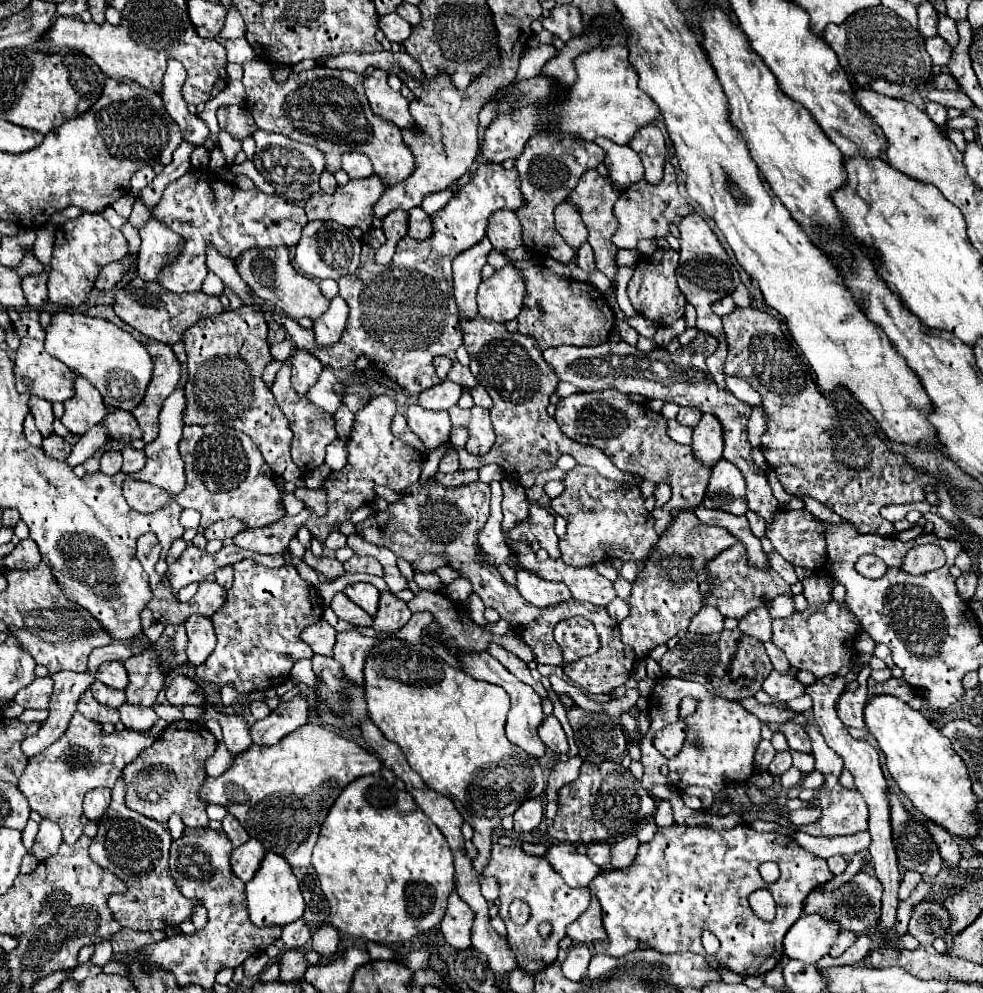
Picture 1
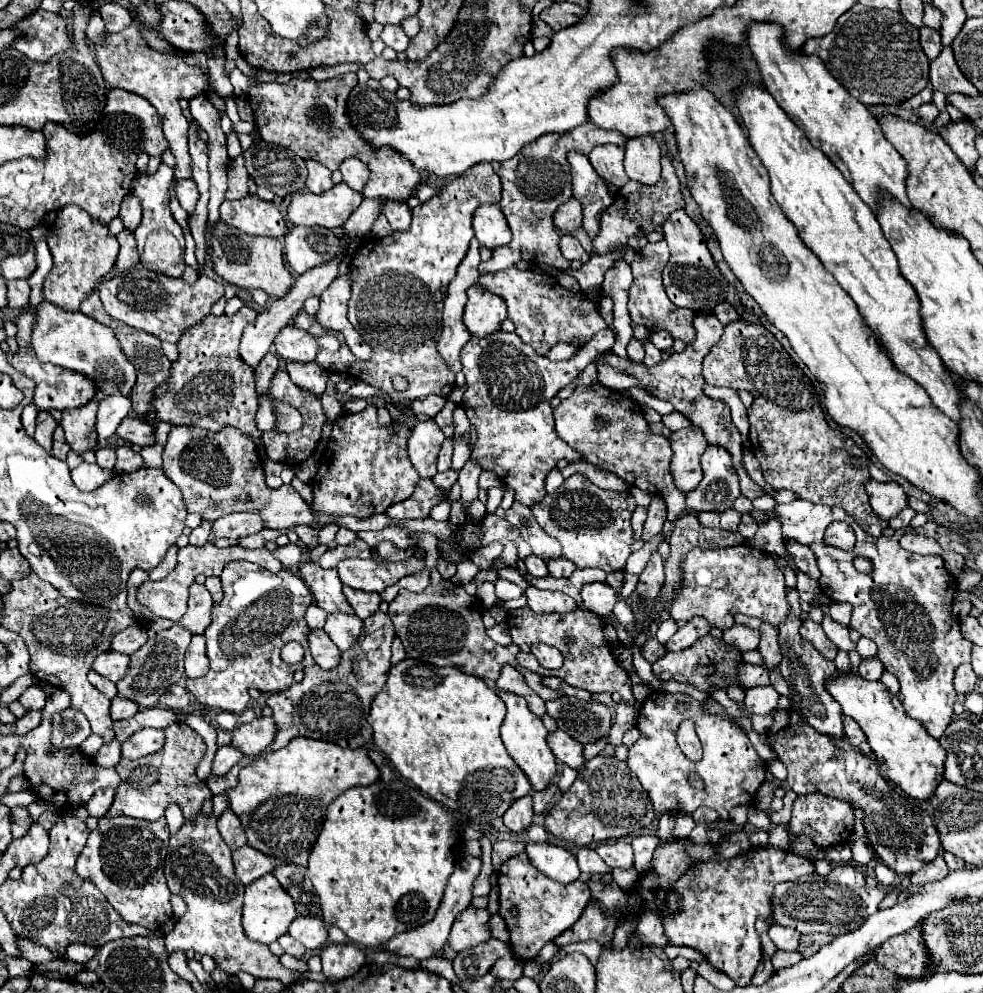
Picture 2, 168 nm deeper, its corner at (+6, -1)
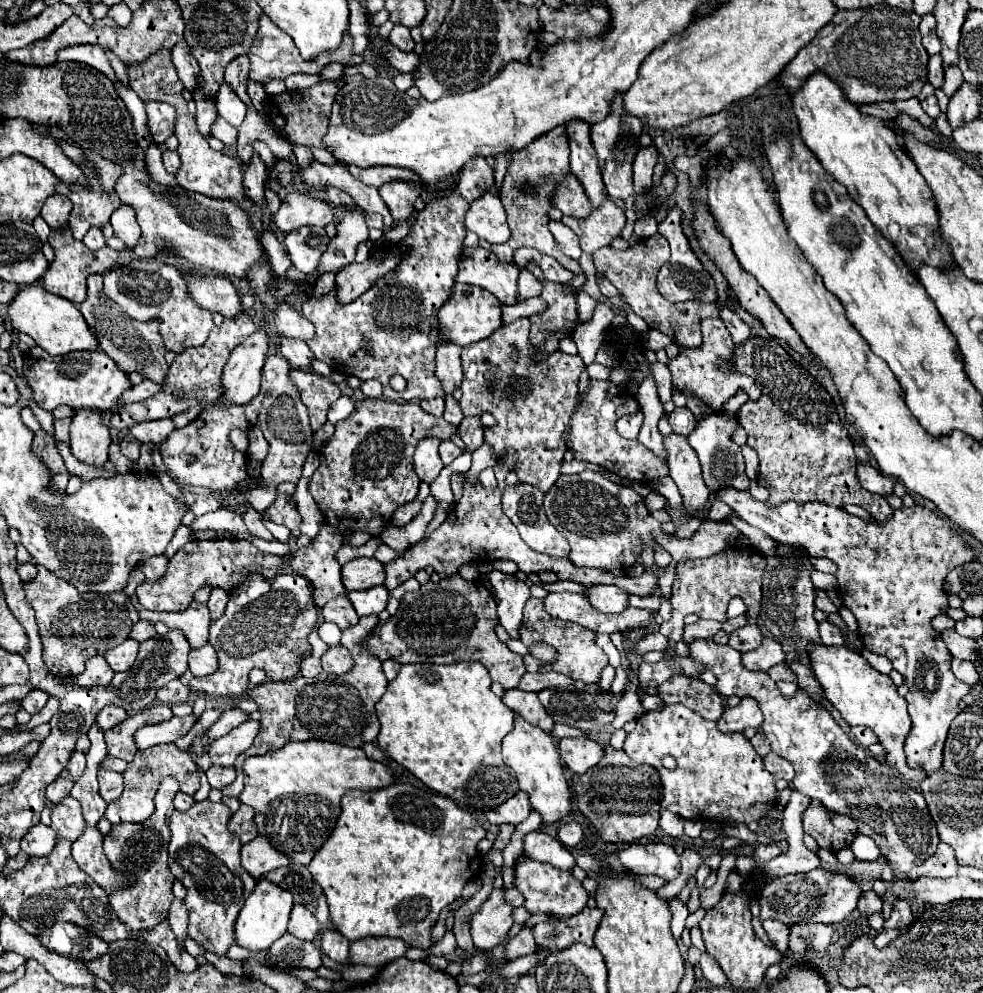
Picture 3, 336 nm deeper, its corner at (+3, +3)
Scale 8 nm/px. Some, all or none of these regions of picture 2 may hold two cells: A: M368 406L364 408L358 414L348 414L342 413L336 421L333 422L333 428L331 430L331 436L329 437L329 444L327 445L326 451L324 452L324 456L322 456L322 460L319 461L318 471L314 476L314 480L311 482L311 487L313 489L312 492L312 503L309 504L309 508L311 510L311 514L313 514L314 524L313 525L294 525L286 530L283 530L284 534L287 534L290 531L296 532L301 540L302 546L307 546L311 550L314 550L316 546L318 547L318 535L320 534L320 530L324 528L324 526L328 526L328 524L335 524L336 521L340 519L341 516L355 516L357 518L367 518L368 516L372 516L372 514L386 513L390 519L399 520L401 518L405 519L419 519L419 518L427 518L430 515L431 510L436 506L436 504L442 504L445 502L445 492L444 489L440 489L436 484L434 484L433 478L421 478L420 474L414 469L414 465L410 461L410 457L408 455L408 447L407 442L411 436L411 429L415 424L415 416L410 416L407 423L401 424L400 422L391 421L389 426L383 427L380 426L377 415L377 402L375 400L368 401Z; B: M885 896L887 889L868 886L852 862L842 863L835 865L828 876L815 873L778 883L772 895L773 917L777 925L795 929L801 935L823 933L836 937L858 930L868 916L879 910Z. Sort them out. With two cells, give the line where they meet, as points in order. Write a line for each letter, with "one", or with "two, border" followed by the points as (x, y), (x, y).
A: two, border (420, 477), (413, 491), (401, 501), (393, 503), (386, 512)
B: one

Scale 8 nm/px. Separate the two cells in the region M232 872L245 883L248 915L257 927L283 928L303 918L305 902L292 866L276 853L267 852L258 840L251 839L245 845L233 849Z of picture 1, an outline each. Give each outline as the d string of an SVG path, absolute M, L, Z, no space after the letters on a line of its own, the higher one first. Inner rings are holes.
M251 839L245 845L233 849L231 854L232 872L244 883L248 883L266 856L266 848L258 840Z
M266 852L254 878L245 883L248 915L257 927L278 926L283 928L303 918L305 902L292 866L276 853Z

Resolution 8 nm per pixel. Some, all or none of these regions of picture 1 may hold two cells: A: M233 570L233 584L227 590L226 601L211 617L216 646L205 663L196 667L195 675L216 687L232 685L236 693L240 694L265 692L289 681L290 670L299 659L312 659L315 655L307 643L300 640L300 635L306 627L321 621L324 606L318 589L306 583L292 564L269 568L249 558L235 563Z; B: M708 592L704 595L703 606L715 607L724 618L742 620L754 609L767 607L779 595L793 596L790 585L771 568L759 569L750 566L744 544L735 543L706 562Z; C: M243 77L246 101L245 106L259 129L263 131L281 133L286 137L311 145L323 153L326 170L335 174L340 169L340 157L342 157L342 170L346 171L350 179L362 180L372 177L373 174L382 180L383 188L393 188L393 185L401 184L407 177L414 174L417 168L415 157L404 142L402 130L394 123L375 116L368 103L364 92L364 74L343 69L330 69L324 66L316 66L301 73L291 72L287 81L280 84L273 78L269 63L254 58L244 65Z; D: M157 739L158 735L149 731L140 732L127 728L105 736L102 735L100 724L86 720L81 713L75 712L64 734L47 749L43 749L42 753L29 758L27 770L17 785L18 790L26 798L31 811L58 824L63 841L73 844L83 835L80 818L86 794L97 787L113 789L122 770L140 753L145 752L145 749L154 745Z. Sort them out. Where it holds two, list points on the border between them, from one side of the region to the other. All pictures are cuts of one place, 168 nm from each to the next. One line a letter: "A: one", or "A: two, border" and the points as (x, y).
A: one
B: one
C: two, border (342, 157), (348, 151), (361, 152), (369, 158), (374, 173)
D: one

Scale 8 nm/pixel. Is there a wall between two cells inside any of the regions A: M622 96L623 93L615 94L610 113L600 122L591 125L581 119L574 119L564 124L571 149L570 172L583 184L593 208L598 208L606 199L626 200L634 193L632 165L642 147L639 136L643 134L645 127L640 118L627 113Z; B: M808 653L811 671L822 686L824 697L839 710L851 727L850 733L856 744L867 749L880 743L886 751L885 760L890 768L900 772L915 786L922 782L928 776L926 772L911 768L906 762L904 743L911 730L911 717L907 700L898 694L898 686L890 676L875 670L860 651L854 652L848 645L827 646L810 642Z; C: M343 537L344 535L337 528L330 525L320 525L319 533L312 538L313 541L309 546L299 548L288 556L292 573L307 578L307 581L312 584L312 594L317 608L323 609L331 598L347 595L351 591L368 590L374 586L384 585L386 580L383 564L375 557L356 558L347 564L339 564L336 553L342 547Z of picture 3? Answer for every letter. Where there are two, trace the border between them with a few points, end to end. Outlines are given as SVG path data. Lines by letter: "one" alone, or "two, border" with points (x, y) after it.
A: two, border (591, 125), (589, 128), (590, 141), (597, 156), (604, 194), (608, 198)
B: two, border (851, 727), (853, 725), (866, 726), (880, 742)
C: two, border (342, 565), (340, 569), (341, 583), (347, 593)

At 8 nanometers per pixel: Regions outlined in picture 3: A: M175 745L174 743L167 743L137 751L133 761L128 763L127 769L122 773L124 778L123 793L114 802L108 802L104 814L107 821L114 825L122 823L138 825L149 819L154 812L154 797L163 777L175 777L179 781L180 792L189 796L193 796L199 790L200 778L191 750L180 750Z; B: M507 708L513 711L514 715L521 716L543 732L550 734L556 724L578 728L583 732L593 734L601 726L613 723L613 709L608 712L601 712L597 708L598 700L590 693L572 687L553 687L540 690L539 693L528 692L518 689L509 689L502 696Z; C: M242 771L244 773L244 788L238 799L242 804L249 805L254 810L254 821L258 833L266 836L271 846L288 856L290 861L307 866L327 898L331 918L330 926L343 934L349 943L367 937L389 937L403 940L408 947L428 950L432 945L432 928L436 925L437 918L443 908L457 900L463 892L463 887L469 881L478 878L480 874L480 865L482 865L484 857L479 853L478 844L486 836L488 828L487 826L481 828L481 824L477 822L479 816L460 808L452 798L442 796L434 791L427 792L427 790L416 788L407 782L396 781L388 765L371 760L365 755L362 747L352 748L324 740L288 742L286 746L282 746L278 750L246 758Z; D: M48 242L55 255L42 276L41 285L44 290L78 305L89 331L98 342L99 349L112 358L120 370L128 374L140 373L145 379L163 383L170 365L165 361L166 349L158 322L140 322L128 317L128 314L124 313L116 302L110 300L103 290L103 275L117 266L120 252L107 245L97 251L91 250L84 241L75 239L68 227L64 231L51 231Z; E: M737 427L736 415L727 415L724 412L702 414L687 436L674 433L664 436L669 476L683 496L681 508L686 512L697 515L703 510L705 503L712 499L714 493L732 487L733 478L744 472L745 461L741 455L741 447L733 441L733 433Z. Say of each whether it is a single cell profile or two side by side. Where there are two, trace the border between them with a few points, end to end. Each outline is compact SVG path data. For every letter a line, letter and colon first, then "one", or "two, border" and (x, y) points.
A: one
B: two, border (537, 693), (538, 702), (554, 723)
C: two, border (396, 781), (370, 791), (349, 789), (340, 799), (341, 810), (332, 831), (307, 866)
D: two, border (102, 275), (94, 272), (85, 280), (86, 297), (78, 305)
E: two, border (687, 436), (686, 440), (698, 458), (701, 477), (705, 485), (713, 493)

